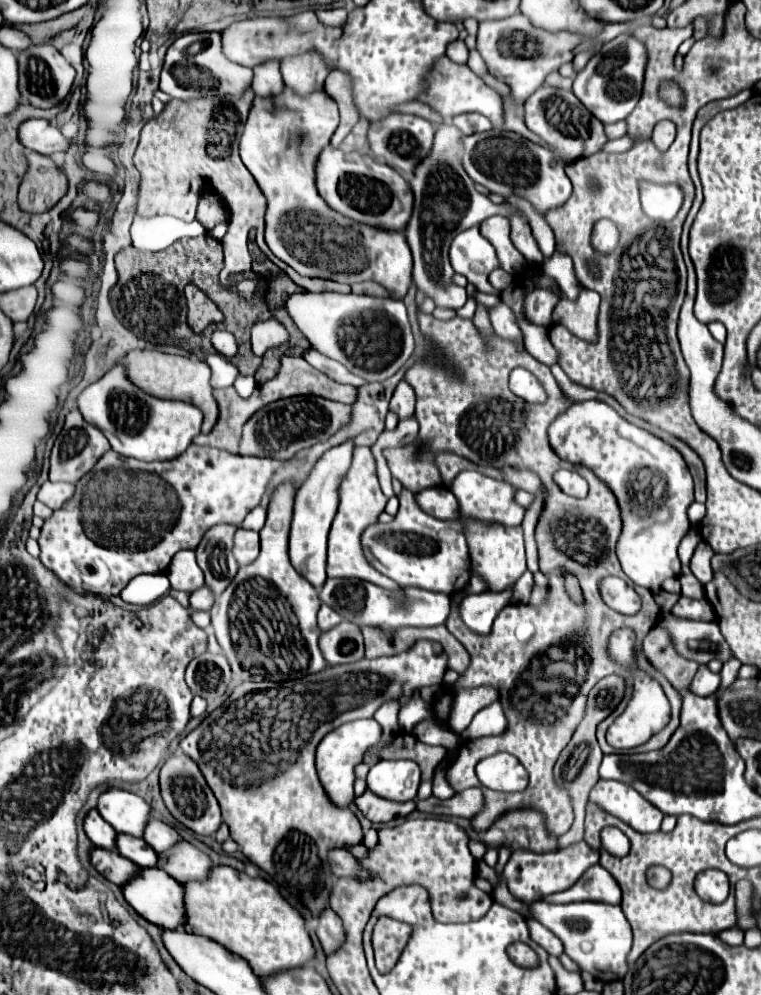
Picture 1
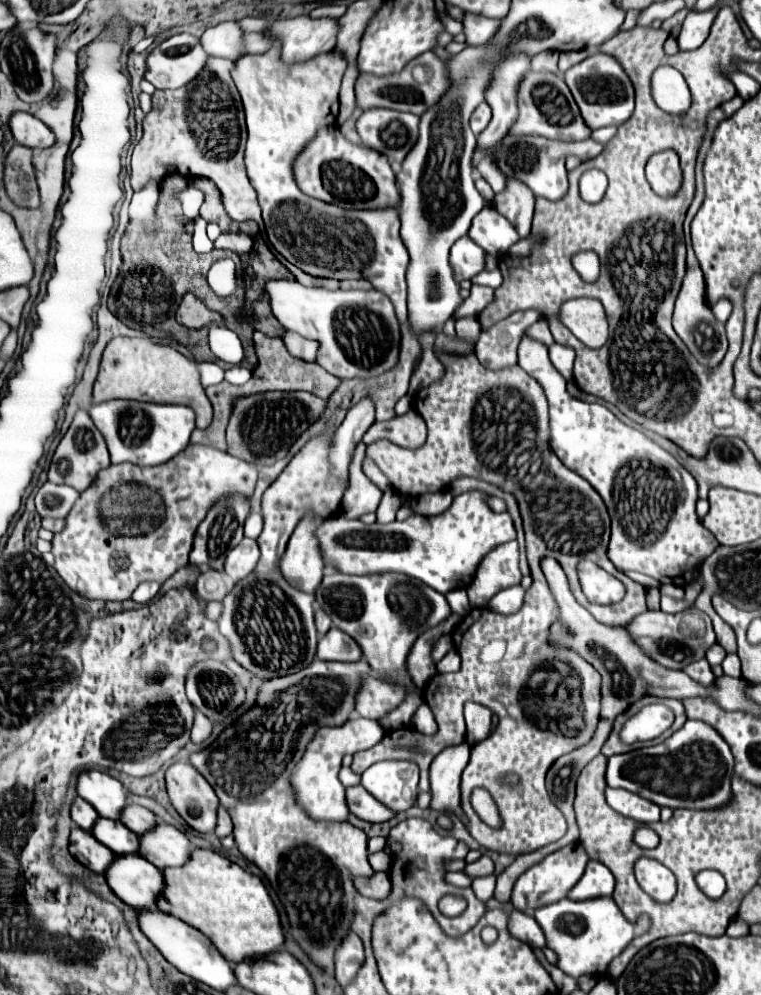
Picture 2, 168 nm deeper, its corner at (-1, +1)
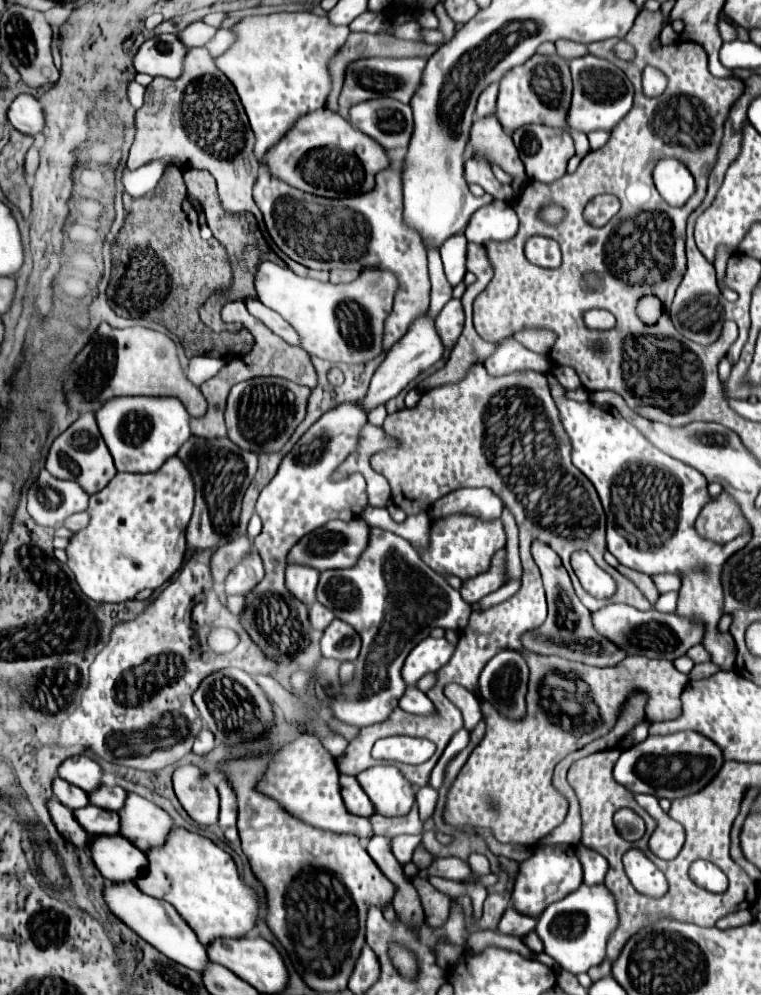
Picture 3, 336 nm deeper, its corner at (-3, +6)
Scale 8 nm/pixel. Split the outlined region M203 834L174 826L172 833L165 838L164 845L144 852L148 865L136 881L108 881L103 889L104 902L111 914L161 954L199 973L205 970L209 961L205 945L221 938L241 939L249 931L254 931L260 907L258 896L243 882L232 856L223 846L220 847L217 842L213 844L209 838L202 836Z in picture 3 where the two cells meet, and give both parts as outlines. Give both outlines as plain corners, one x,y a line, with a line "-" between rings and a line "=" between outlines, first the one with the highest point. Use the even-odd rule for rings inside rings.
174,826
164,845
144,852
148,865
134,884
147,896
175,907
201,944
209,945
221,938
241,939
256,926
258,896
245,885
227,850
203,834
=
108,881
104,886
103,894
104,902
111,914
124,922
129,929
134,930
137,936
154,946
161,954
169,957
173,962
199,973
205,970
205,966
208,965
209,961
205,945
199,942
195,931
191,930
191,927
183,921
181,915
169,902
147,896
137,888
134,882
129,881

